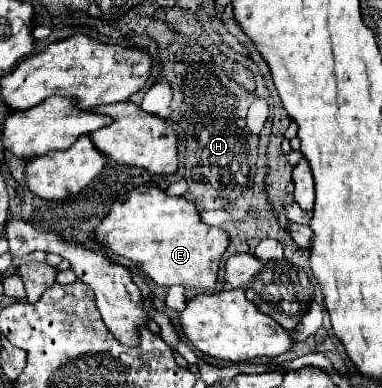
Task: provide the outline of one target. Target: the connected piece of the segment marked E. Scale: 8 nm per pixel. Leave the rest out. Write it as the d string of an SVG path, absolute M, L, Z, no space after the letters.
M146 186L144 192L132 192L126 200L116 200L92 238L104 242L114 254L128 258L162 288L180 284L188 290L212 292L218 262L228 248L228 234L222 228L202 224L198 214L198 208L182 196L172 198L158 186Z

